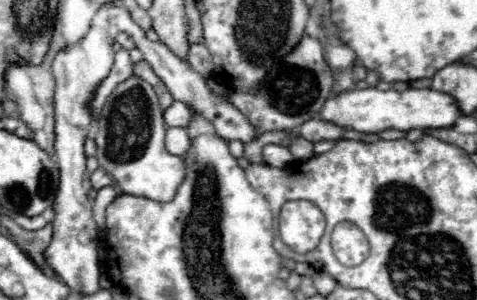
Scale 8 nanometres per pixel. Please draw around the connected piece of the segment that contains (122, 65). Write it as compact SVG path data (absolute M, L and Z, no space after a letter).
M120 48L120 50L116 52L116 60L114 60L114 66L112 66L110 76L98 86L98 90L96 90L96 94L94 94L92 112L94 112L96 116L100 114L102 106L106 104L108 96L112 94L112 90L114 90L120 82L124 82L126 78L132 76L132 64L134 64L134 62L132 62L132 58L130 58L130 52L124 50L124 48Z

